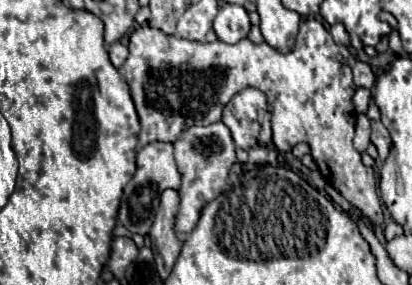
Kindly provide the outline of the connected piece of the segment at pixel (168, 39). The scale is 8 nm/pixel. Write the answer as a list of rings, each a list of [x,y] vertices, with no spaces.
[[[311,17],[301,21],[295,45],[287,53],[277,51],[265,41],[259,45],[249,39],[233,45],[223,41],[199,43],[141,25],[129,35],[129,57],[121,67],[121,75],[131,87],[131,97],[141,119],[139,149],[153,141],[175,143],[179,133],[193,125],[217,123],[221,121],[227,95],[231,101],[245,87],[261,89],[273,107],[271,127],[277,151],[287,153],[305,141],[325,181],[369,217],[373,225],[381,225],[383,213],[375,173],[361,163],[361,155],[353,147],[353,65],[355,57],[349,49],[337,45],[323,23]]]

